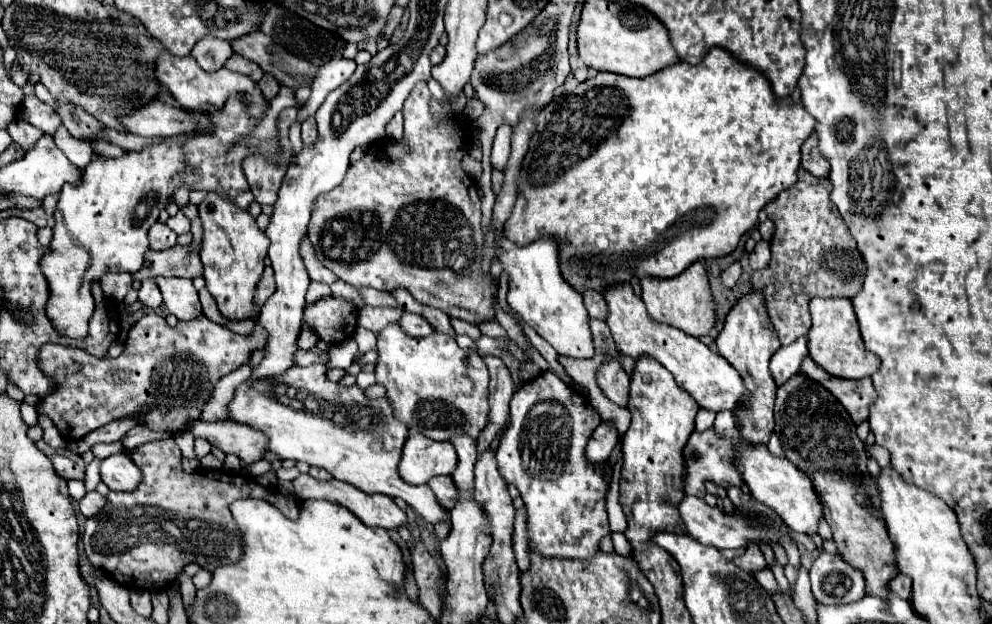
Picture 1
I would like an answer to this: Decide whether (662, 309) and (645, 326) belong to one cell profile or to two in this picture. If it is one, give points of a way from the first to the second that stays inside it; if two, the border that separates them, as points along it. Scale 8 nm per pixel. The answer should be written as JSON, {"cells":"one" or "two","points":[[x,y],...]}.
{"cells":"two","points":[[640,296],[646,305],[648,314],[654,320],[678,328],[678,330],[682,330],[682,332],[700,339]]}

